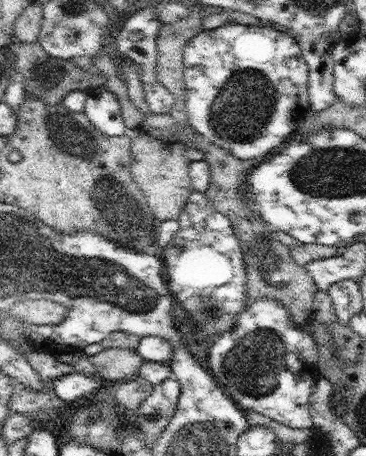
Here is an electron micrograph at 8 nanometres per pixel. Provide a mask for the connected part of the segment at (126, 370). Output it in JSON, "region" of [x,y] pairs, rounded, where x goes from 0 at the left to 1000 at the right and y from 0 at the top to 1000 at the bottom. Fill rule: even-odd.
{"region":[[[295,763],[243,781],[265,822],[298,840],[374,825],[393,787],[374,770],[344,763]]]}

